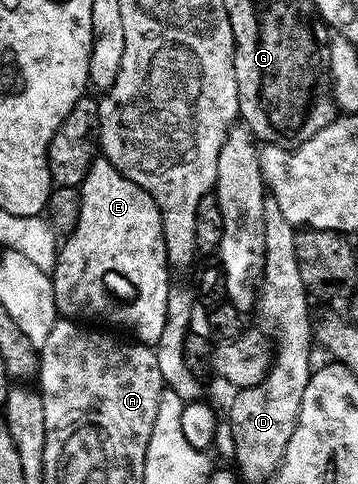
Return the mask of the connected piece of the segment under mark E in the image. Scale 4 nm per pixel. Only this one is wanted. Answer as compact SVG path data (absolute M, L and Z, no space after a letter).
M103 155L97 156L92 162L86 179L78 188L82 199L80 218L74 231L63 238L56 255L56 265L50 274L59 316L64 319L79 319L84 323L99 323L104 327L117 325L118 328L133 333L128 335L137 342L154 347L165 326L170 288L170 266L158 207L145 189L126 179L126 175L119 173L114 163L110 163Z

